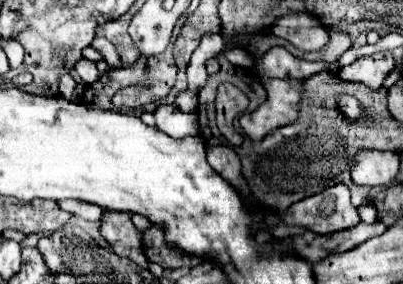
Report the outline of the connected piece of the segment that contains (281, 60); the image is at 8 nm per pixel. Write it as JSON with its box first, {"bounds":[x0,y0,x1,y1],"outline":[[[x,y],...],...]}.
{"bounds":[257,47,325,79],"outline":[[[273,47],[269,49],[259,65],[257,65],[257,73],[261,77],[277,77],[277,79],[307,79],[313,73],[325,71],[325,63],[315,61],[299,61],[297,57],[293,57],[289,51],[285,51],[283,47]]]}

